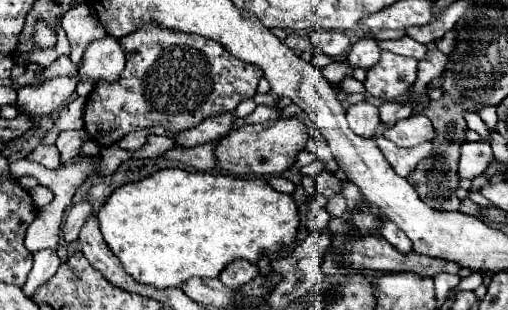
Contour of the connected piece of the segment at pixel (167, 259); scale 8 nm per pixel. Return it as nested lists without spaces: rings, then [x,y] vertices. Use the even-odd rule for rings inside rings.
[[[162,169],[162,171],[158,171],[158,173],[154,173],[146,179],[140,179],[136,183],[128,183],[124,187],[118,187],[108,197],[108,201],[102,205],[102,209],[98,211],[98,219],[102,219],[100,229],[102,229],[102,235],[108,243],[108,247],[118,255],[126,273],[132,275],[134,281],[152,285],[156,289],[182,287],[182,283],[186,283],[186,279],[190,279],[190,277],[218,277],[222,273],[222,269],[228,263],[232,263],[234,259],[246,259],[250,263],[258,263],[262,255],[268,255],[272,261],[288,257],[292,253],[292,247],[294,247],[294,241],[296,241],[296,235],[298,235],[298,229],[300,229],[300,213],[298,213],[296,201],[292,199],[292,195],[272,189],[268,181],[264,181],[264,179],[238,179],[238,177],[230,177],[230,175],[212,175],[212,173],[184,171],[184,169]]]

